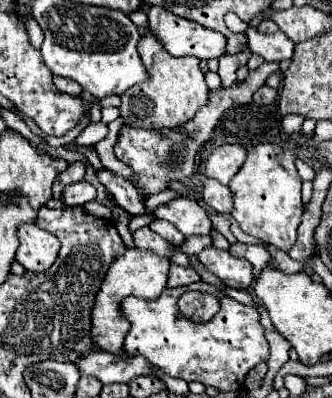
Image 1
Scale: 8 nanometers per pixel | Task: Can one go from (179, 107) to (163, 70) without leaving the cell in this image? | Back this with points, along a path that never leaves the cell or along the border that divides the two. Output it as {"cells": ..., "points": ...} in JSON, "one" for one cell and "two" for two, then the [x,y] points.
{"cells":"one","points":[[174,88]]}

